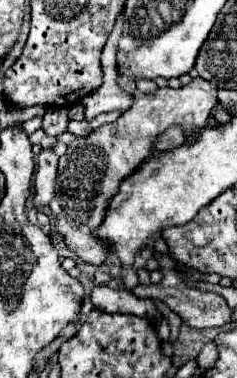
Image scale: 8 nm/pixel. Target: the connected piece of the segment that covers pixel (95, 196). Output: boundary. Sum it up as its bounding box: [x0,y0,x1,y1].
[49,76,219,264]

